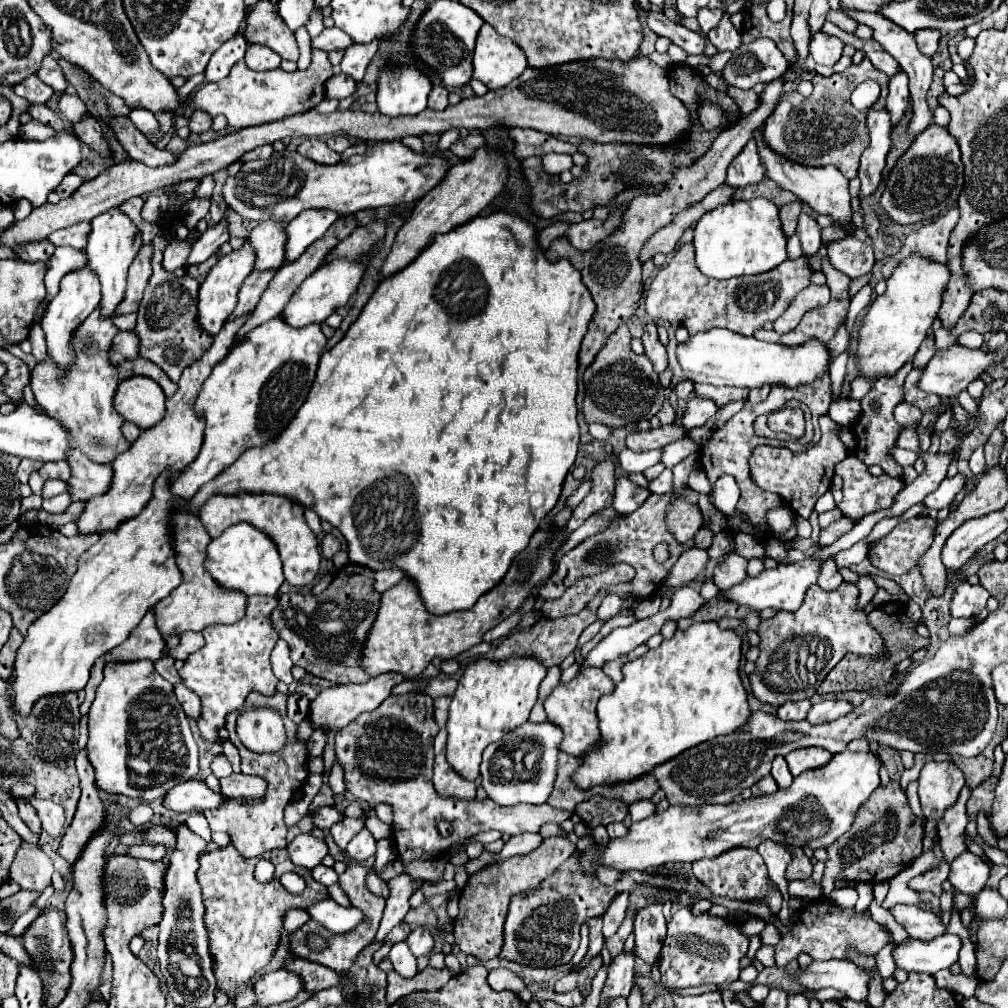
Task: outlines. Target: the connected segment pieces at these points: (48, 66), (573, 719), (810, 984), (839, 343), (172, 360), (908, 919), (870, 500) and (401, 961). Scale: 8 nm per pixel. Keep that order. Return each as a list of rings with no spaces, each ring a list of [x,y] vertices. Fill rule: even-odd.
[[[46,56],[46,58],[42,60],[42,66],[38,68],[36,76],[38,76],[44,84],[52,86],[56,92],[64,92],[64,90],[66,90],[66,78],[64,78],[58,62],[56,62],[52,56]]]
[[[600,668],[584,670],[582,676],[572,678],[568,684],[558,684],[554,692],[546,698],[546,714],[548,720],[556,726],[562,726],[564,740],[562,750],[574,756],[584,756],[588,752],[596,752],[600,748],[600,732],[598,732],[598,716],[596,716],[596,704],[604,694],[614,692],[614,682],[606,678],[606,674]]]
[[[814,960],[808,968],[800,968],[796,980],[804,986],[804,990],[818,988],[836,988],[844,992],[848,998],[862,1002],[868,994],[868,984],[876,976],[876,970],[864,970],[850,960]]]
[[[842,326],[842,330],[838,330],[838,334],[828,342],[828,346],[830,346],[830,352],[834,354],[834,356],[838,356],[840,352],[844,352],[846,350],[846,346],[848,346],[848,332],[846,332],[846,328]]]
[[[164,230],[152,240],[152,244],[156,246],[154,258],[152,258],[154,274],[152,274],[152,278],[146,286],[144,298],[140,302],[138,324],[136,324],[134,332],[140,336],[140,342],[142,342],[140,356],[152,360],[156,366],[160,366],[168,374],[168,378],[172,382],[178,382],[184,366],[188,366],[190,362],[198,360],[204,354],[204,350],[212,342],[212,336],[206,330],[202,330],[202,326],[198,322],[198,288],[200,288],[200,284],[190,276],[178,278],[162,266],[162,250],[168,246],[168,242],[170,242],[170,234],[166,234]]]
[[[896,904],[890,908],[892,916],[896,918],[898,924],[904,926],[910,938],[918,940],[930,940],[936,938],[938,934],[946,932],[946,926],[938,920],[936,914],[926,912],[918,906],[908,906],[908,904]]]
[[[848,456],[838,462],[836,476],[844,480],[844,500],[838,508],[844,512],[844,516],[850,516],[854,520],[890,506],[890,502],[894,502],[894,494],[898,494],[904,484],[900,478],[890,478],[888,474],[882,474],[878,478],[872,476],[856,456]]]
[[[396,942],[392,946],[388,958],[390,958],[394,970],[400,976],[404,976],[404,978],[410,978],[410,976],[414,976],[418,972],[418,968],[416,968],[416,956],[410,954],[410,948],[408,948],[406,942]]]

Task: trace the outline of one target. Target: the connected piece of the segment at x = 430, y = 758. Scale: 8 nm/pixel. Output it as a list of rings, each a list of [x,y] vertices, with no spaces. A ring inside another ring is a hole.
[[[402,694],[390,696],[376,710],[360,714],[350,726],[338,730],[334,738],[334,750],[346,772],[346,788],[350,794],[368,802],[368,806],[388,802],[394,808],[392,836],[402,862],[434,860],[450,844],[466,842],[480,832],[498,830],[514,836],[538,832],[546,822],[560,824],[570,818],[570,812],[554,810],[550,804],[500,806],[490,798],[460,800],[440,796],[432,784],[436,734],[438,724],[434,720],[432,698],[428,694]],[[442,820],[452,824],[452,834],[446,838],[438,832],[438,822]]]

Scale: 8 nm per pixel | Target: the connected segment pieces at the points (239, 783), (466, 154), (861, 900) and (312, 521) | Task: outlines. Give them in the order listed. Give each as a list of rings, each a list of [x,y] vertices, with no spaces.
[[[240,772],[240,774],[230,774],[228,778],[222,778],[220,788],[222,792],[226,792],[228,798],[260,800],[268,790],[268,782],[262,776],[250,776]]]
[[[470,130],[470,134],[464,140],[456,140],[450,146],[450,154],[454,154],[456,158],[470,158],[480,146],[484,146],[484,138],[480,138],[478,130]]]
[[[857,883],[856,890],[859,893],[859,897],[855,905],[855,910],[857,912],[864,912],[866,909],[868,909],[869,905],[874,899],[872,885],[873,884],[870,883]]]
[[[304,508],[304,514],[306,514],[306,522],[308,522],[308,526],[310,526],[310,530],[320,538],[322,536],[322,524],[320,524],[320,518],[318,518],[318,514],[314,512],[312,509]]]

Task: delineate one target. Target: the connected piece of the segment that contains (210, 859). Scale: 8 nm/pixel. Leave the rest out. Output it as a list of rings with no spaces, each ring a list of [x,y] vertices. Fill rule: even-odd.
[[[230,842],[224,848],[202,852],[198,856],[200,868],[196,872],[198,884],[202,888],[204,900],[204,924],[210,942],[210,954],[214,956],[214,976],[216,986],[222,992],[236,992],[246,986],[254,974],[266,970],[272,962],[280,934],[284,932],[284,914],[290,908],[302,908],[330,898],[328,888],[312,878],[310,870],[296,870],[306,880],[306,890],[302,894],[290,894],[276,876],[272,882],[258,882],[254,870],[260,858],[242,858],[236,846]]]

